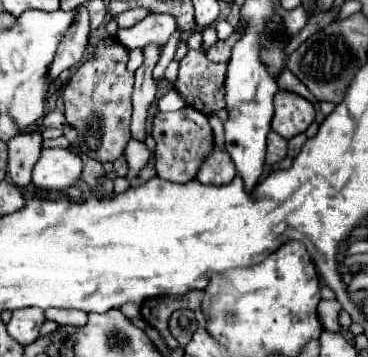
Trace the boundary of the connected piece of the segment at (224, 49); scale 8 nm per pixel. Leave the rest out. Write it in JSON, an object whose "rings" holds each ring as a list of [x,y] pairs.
{"rings":[[[238,31],[234,35],[230,35],[226,41],[216,41],[216,45],[212,45],[206,53],[206,57],[214,63],[224,63],[230,59],[230,51],[234,47],[234,43],[238,41]]]}

